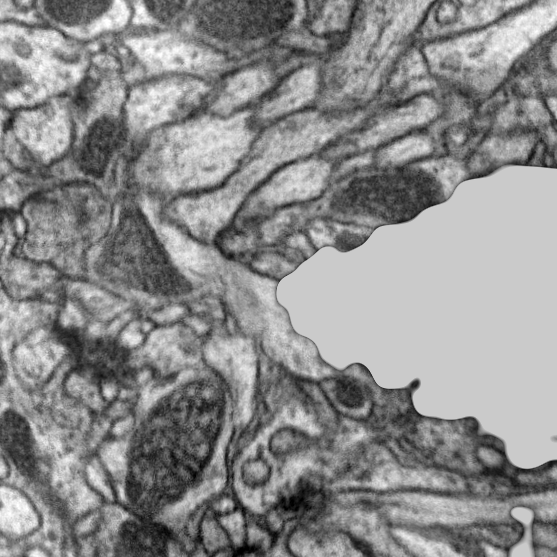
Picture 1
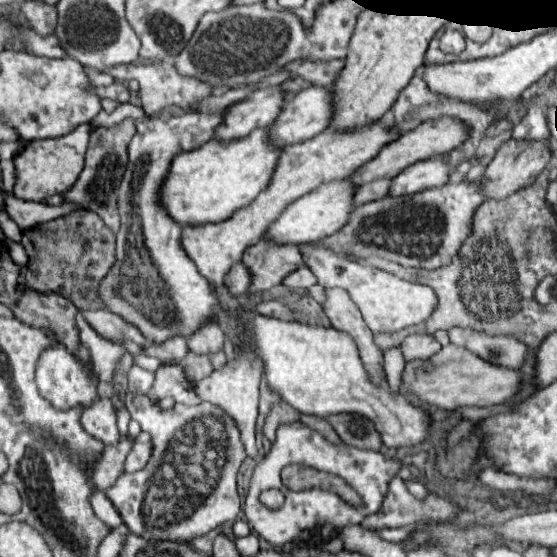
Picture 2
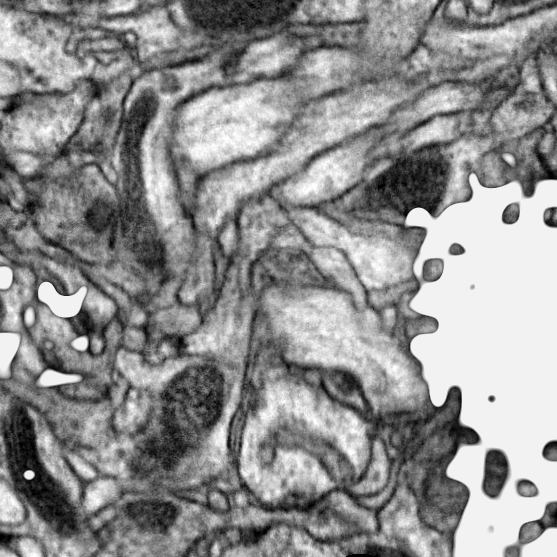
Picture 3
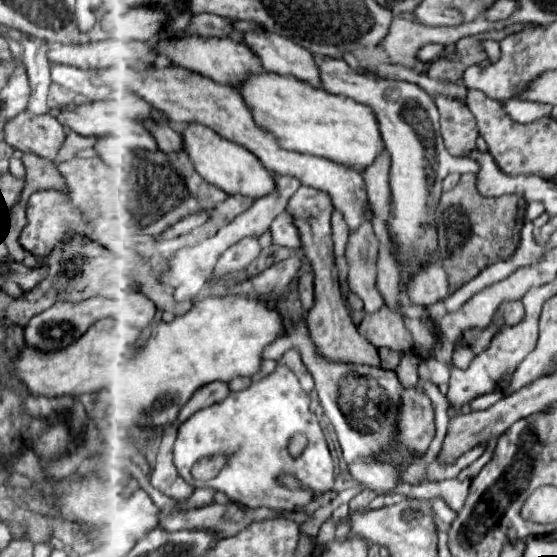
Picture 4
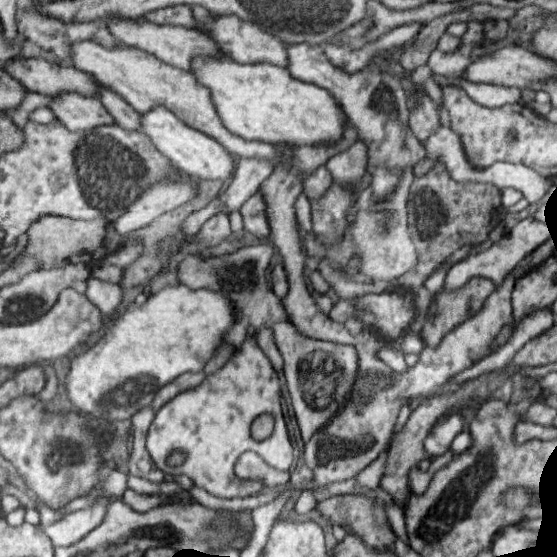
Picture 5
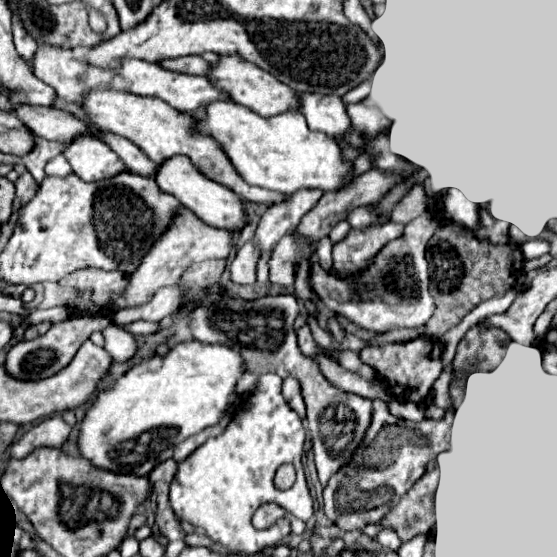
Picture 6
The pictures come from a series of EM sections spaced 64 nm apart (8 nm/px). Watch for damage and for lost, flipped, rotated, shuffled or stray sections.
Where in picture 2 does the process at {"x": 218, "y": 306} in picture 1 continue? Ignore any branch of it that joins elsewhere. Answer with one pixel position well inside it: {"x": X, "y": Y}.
{"x": 208, "y": 339}

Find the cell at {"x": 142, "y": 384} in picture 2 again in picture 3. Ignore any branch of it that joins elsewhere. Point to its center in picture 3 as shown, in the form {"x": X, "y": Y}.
{"x": 133, "y": 339}

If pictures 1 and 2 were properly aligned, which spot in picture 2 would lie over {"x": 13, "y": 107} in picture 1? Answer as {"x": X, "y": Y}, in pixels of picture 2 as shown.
{"x": 26, "y": 137}

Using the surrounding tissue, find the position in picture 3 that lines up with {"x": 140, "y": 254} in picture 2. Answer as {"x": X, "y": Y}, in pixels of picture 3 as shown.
{"x": 138, "y": 207}

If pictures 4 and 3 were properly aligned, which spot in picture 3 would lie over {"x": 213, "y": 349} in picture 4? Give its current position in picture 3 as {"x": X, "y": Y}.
{"x": 342, "y": 342}

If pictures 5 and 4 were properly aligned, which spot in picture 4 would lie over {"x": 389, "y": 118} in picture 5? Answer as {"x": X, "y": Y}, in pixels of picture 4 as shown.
{"x": 417, "y": 130}

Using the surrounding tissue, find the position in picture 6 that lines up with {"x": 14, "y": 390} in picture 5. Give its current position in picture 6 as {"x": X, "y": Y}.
{"x": 35, "y": 442}

